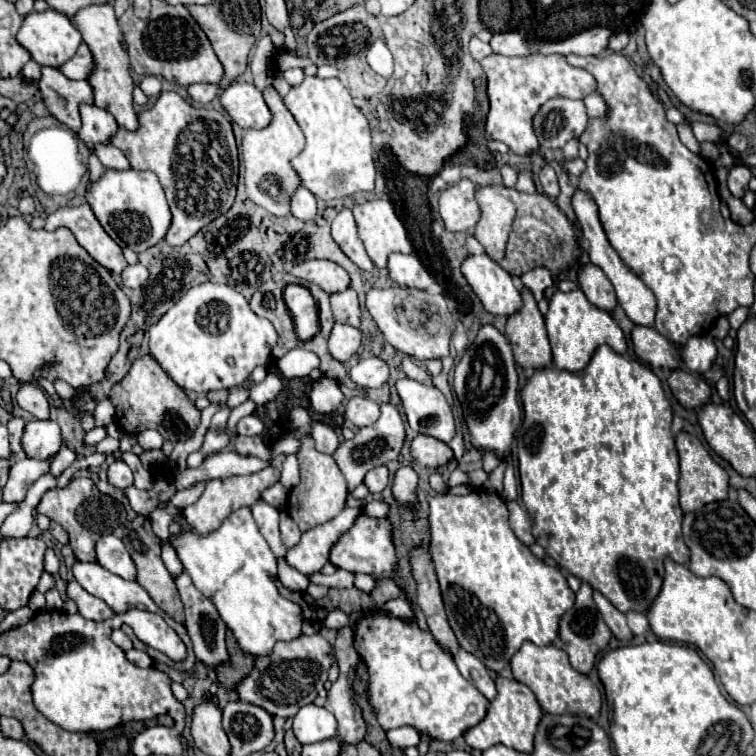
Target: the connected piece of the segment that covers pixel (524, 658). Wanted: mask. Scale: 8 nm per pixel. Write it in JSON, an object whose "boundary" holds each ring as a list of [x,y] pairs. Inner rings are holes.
{"boundary":[[[524,643],[520,651],[512,657],[512,673],[518,683],[528,685],[540,707],[546,713],[552,715],[562,715],[562,713],[572,713],[578,717],[588,717],[588,719],[598,719],[600,717],[600,707],[602,707],[602,695],[598,687],[588,679],[588,675],[582,675],[572,669],[568,655],[554,647],[538,647],[534,643]]]}

